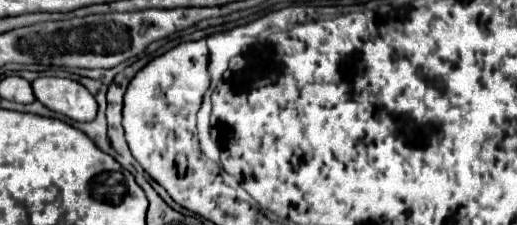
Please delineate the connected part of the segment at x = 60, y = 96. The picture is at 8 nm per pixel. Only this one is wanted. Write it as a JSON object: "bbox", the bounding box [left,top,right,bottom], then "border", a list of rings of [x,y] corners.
{"bbox":[33,78,97,122],"border":[[[37,78],[33,84],[35,98],[49,110],[79,122],[91,122],[97,114],[97,102],[85,86],[69,78]]]}

